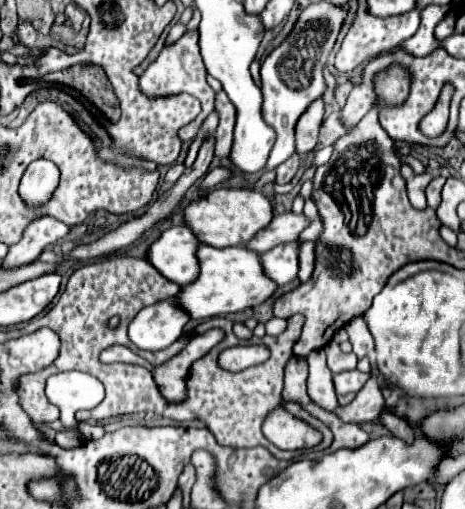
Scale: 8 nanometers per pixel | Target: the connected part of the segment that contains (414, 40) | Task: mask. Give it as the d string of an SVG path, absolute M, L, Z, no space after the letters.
M421 24L421 28L407 40L403 40L399 44L403 50L411 52L413 56L425 56L425 54L431 54L435 48L441 48L443 42L435 40L433 36L433 26L425 26Z

